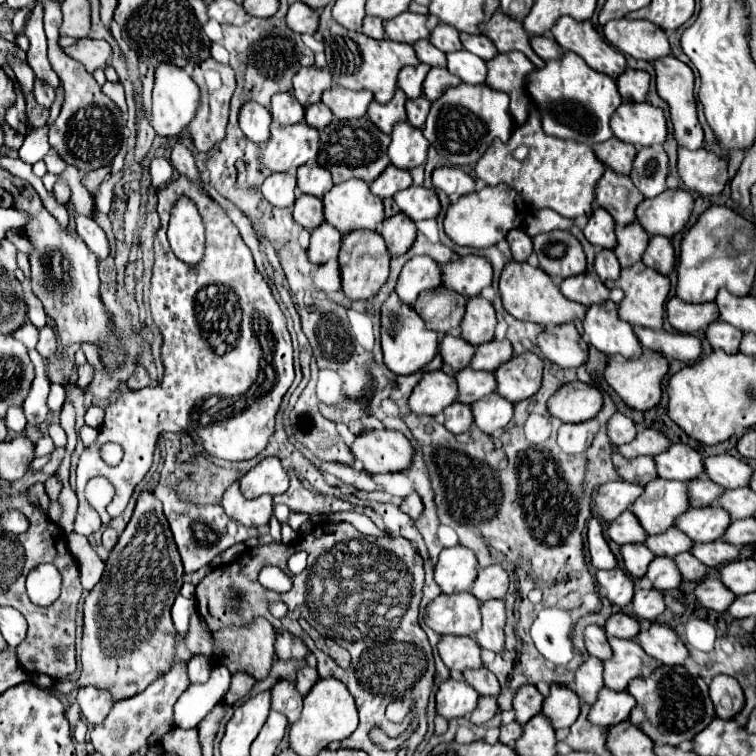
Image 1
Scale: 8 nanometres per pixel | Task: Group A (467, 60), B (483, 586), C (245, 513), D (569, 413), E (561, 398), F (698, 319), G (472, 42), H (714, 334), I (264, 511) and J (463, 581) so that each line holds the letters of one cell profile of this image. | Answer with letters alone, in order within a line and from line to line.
A
B
C I
D E
F
G
H
J

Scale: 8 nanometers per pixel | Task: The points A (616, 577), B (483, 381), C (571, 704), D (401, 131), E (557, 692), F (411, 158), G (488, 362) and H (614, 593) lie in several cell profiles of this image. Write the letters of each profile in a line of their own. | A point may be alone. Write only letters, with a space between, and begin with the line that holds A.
A H
B
C E
D F
G

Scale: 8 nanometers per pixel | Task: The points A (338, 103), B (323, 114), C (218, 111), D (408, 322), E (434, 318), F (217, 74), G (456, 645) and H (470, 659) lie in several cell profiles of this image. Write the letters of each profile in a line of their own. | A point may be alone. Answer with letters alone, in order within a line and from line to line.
A
B
C F
D
E
G H

